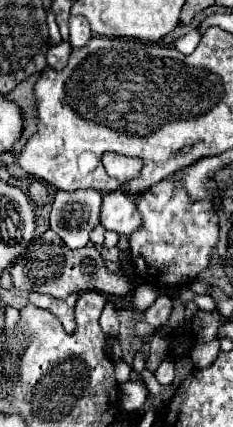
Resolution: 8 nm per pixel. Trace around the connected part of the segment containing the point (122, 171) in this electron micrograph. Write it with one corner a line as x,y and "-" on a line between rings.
114,151
104,153
102,163
106,167
106,173
112,175
112,177
116,177
116,179
120,179
120,181
126,181
130,177
136,177
138,175
138,169
142,167
142,163
138,161
138,157
120,155
120,153
114,153

